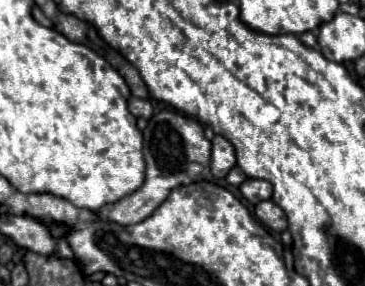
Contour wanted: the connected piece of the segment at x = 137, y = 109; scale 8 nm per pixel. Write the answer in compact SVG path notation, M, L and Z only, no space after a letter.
M131 97L129 99L129 109L135 117L143 117L149 119L153 115L153 107L149 103L149 99L139 99L139 97Z

